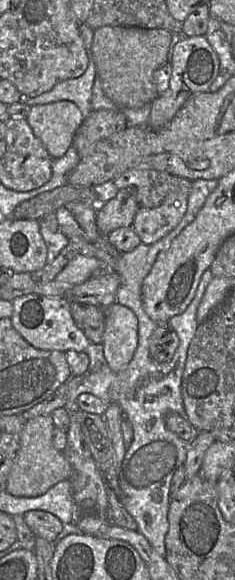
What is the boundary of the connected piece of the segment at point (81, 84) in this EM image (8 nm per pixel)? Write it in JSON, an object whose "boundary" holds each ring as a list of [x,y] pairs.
{"boundary":[[[86,22],[82,23],[80,24],[80,35],[88,57],[86,71],[77,78],[58,82],[51,90],[36,97],[23,97],[21,95],[22,102],[32,107],[67,100],[73,102],[79,108],[84,119],[91,113],[92,89],[96,78],[96,65],[92,54],[94,30]]]}

